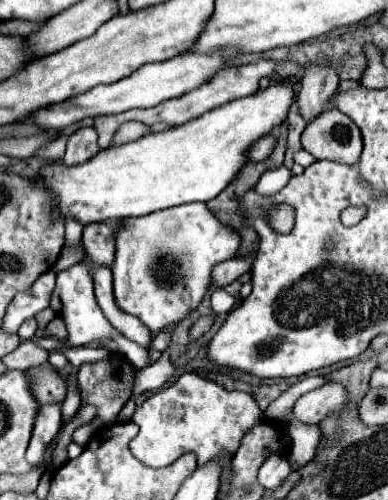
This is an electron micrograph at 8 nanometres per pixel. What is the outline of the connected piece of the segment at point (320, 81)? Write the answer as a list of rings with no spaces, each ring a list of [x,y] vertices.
[[[317,64],[305,70],[305,76],[301,80],[301,92],[297,96],[299,114],[305,118],[305,122],[311,122],[323,112],[329,98],[337,92],[337,86],[339,78],[331,64]]]

